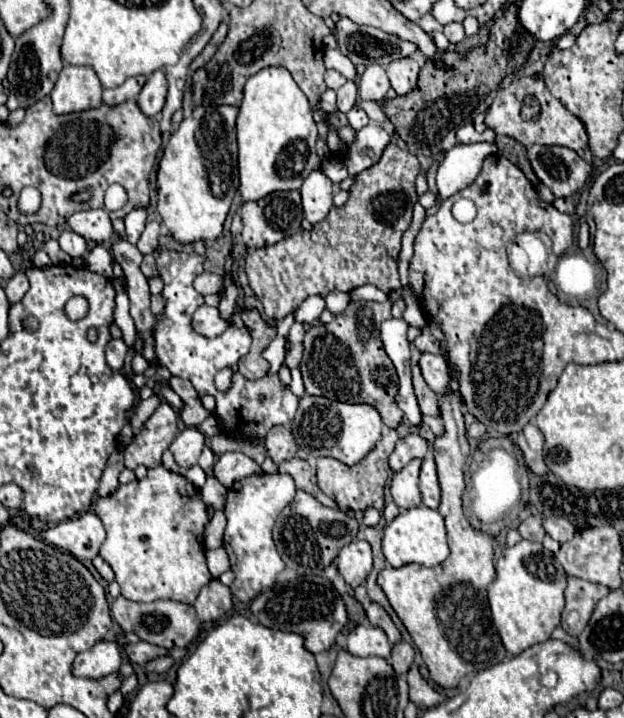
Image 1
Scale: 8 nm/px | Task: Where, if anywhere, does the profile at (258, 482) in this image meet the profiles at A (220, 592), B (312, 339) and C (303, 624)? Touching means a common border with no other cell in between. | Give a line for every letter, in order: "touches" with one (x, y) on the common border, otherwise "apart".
A: touches (231, 593)
B: apart
C: touches (260, 592)

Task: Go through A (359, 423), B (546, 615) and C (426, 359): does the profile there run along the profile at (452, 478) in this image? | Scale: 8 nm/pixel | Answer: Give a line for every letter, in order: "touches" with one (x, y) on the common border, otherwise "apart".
A: apart
B: touches (490, 609)
C: touches (447, 369)

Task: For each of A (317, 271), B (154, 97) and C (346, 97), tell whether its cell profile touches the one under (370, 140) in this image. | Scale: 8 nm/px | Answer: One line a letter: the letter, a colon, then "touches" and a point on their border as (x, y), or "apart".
A: touches (374, 163)
B: apart
C: apart

